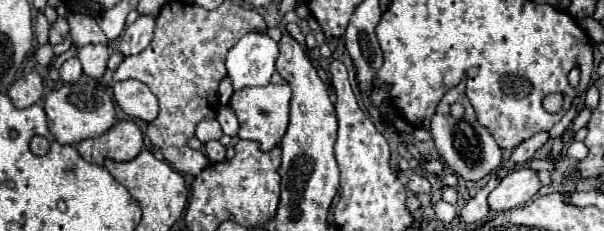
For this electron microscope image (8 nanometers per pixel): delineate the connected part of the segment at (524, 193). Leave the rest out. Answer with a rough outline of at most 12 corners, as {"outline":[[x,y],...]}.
{"outline":[[520,166],[490,194],[490,210],[526,204],[542,188],[538,170]]}

